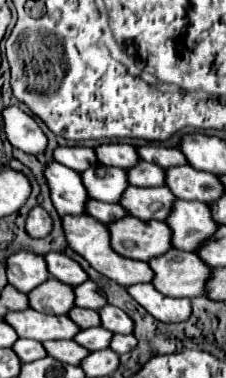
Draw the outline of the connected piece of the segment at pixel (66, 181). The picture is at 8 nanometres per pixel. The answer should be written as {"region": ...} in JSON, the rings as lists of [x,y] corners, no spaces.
{"region":[[[49,161],[45,163],[43,175],[49,185],[51,203],[59,215],[83,215],[85,213],[87,191],[79,179],[79,173],[71,171],[69,167],[63,167],[61,163]]]}

